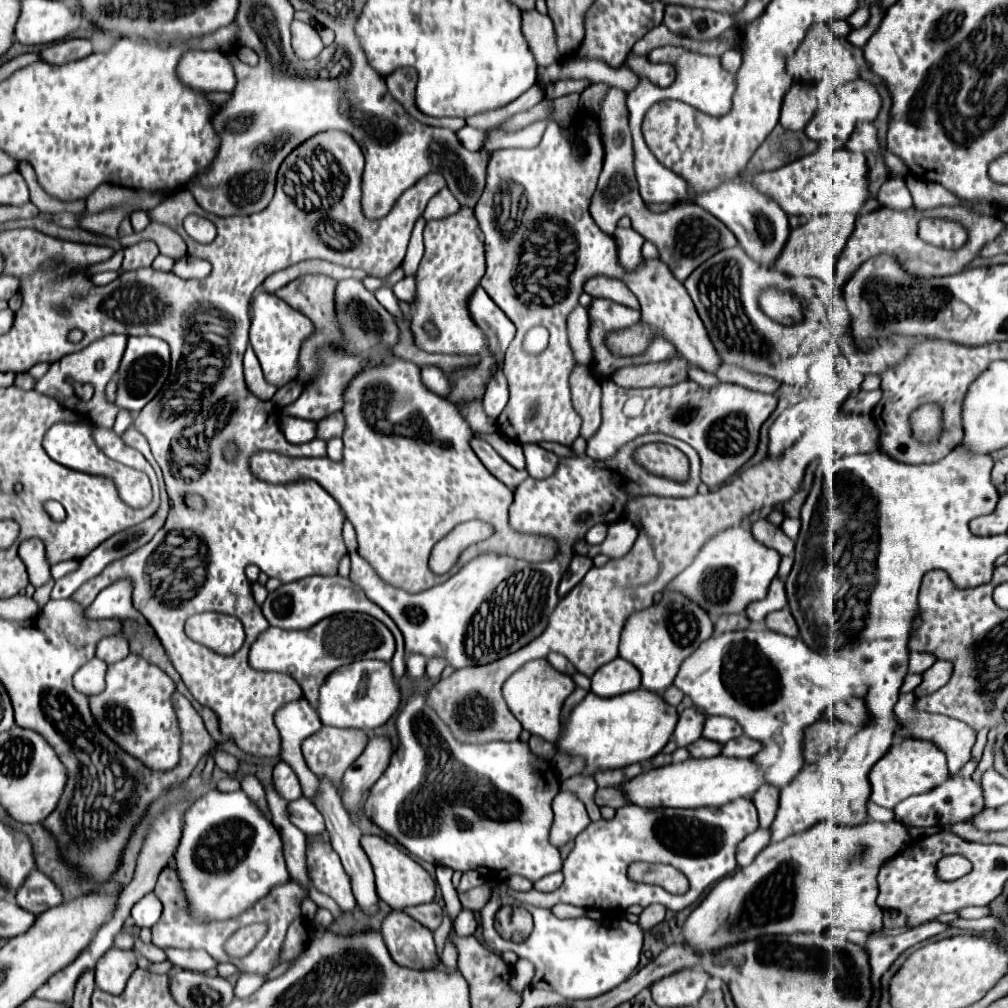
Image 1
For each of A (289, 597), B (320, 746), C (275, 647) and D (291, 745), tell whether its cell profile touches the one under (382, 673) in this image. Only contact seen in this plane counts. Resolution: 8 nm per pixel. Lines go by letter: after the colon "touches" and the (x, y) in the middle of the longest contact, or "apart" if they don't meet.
A: touches (392, 672)
B: touches (345, 728)
C: touches (344, 665)
D: touches (317, 716)

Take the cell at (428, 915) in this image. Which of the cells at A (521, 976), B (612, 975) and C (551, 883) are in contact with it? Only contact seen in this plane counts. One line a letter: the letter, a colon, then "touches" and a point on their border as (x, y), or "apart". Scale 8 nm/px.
A: apart
B: apart
C: apart

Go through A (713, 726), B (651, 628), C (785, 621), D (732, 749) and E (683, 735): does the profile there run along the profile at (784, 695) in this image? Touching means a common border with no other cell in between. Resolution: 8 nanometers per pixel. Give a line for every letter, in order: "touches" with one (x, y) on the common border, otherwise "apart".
A: touches (728, 717)
B: touches (688, 657)
C: touches (779, 632)
D: touches (757, 741)
E: touches (699, 711)

